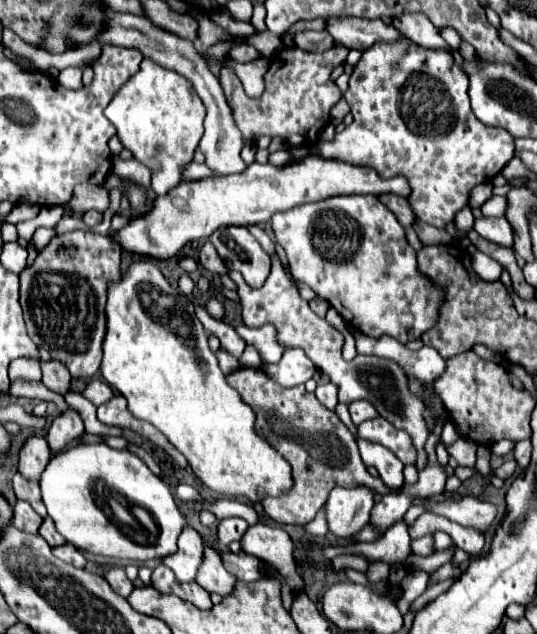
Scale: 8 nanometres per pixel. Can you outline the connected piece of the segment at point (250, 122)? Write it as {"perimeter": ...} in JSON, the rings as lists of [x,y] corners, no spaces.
{"perimeter":[[[296,46],[280,48],[272,56],[272,66],[266,74],[266,90],[262,98],[248,98],[238,76],[222,68],[220,86],[226,102],[232,108],[234,122],[242,132],[242,140],[252,144],[260,136],[280,136],[290,146],[312,146],[320,138],[320,130],[330,122],[330,108],[342,98],[338,86],[330,80],[336,66],[344,64],[348,56],[346,46],[332,46],[326,52],[304,52]]]}

